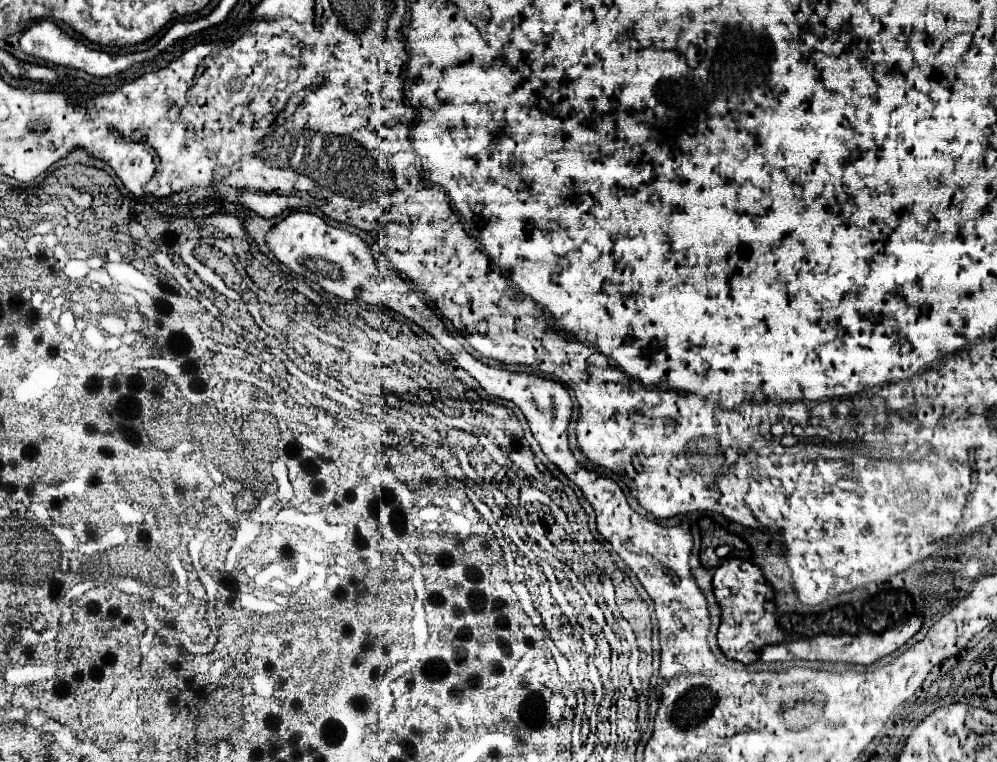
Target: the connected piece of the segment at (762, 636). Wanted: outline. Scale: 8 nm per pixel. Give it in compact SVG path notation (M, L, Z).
M725 558L721 566L715 570L713 592L721 608L721 624L717 632L717 642L729 660L751 664L759 658L759 650L763 646L777 644L785 638L775 620L773 588L763 578L759 566L739 558Z

